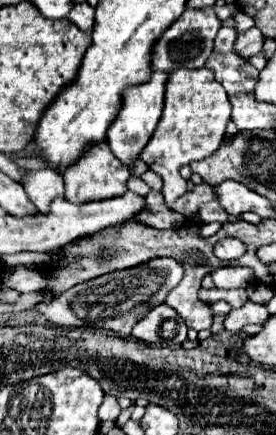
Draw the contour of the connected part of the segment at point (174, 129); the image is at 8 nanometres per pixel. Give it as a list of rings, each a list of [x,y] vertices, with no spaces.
[[[201,67],[175,69],[173,73],[169,73],[169,79],[165,83],[165,105],[161,121],[151,141],[141,153],[141,161],[163,177],[161,191],[165,195],[167,205],[175,203],[187,191],[187,181],[179,175],[179,167],[215,153],[225,137],[225,125],[229,117],[231,117],[229,97],[223,85],[215,81],[215,71]]]

